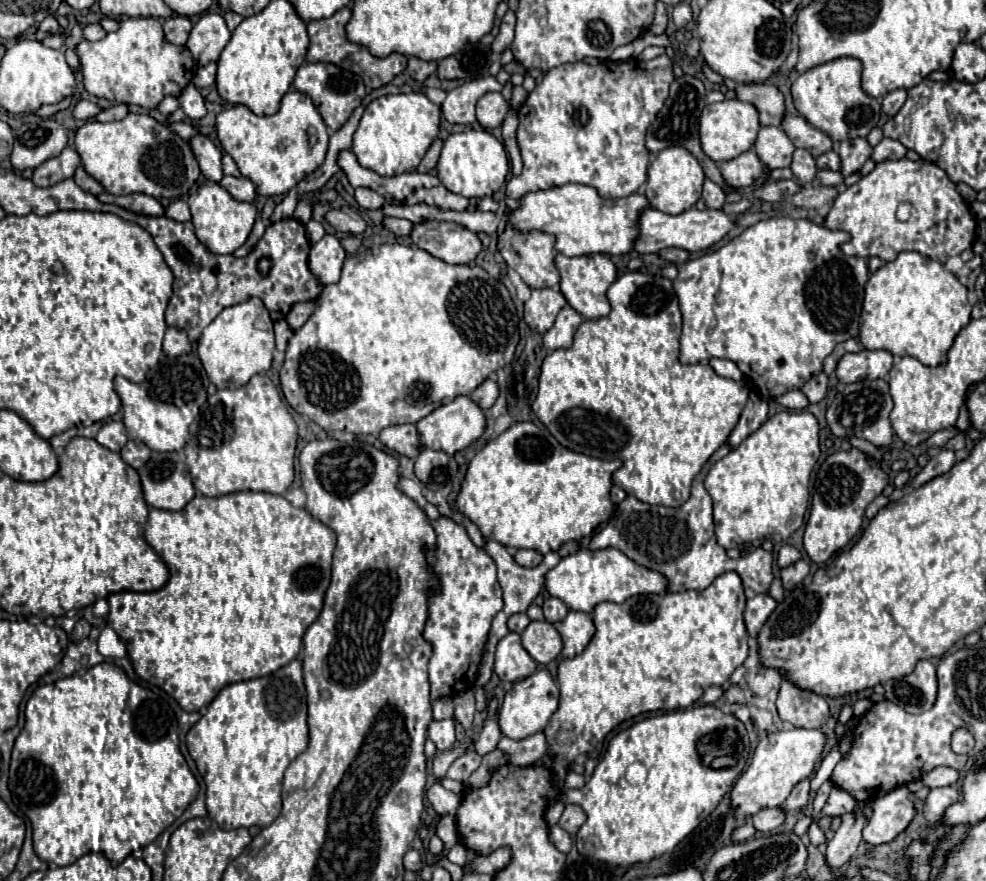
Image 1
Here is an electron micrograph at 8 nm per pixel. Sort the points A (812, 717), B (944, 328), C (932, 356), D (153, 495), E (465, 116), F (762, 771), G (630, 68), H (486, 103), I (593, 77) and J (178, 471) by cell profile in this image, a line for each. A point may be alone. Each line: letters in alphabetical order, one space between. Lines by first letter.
A
B C
D J
E
F
G I
H

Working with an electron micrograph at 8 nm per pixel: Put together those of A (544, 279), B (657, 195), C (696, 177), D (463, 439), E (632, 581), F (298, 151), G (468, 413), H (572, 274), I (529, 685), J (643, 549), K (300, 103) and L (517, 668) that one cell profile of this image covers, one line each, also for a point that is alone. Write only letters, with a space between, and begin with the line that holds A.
A
B C
D G
E
F K
H
I
J
L

